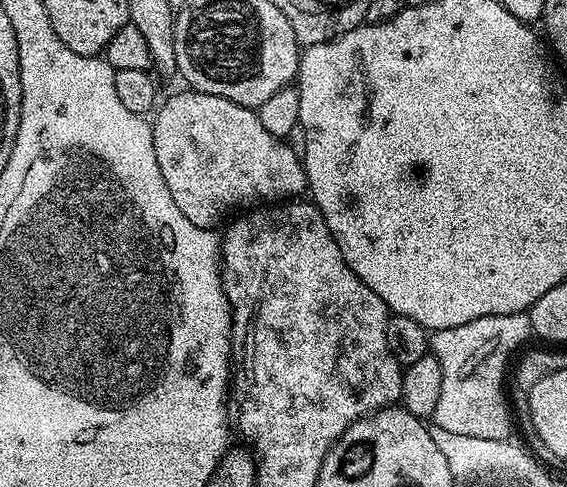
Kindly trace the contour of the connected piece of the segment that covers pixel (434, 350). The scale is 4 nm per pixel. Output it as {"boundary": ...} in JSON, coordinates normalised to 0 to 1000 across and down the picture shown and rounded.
{"boundary":[[[931,641],[852,647],[810,671],[769,678],[760,692],[760,725],[774,737],[774,754],[781,754],[781,805],[774,809],[774,836],[767,836],[762,869],[832,899],[896,899],[905,864],[898,858],[898,823],[891,817],[891,756],[896,749],[899,756],[901,735],[928,706],[924,700],[938,692]]]}

